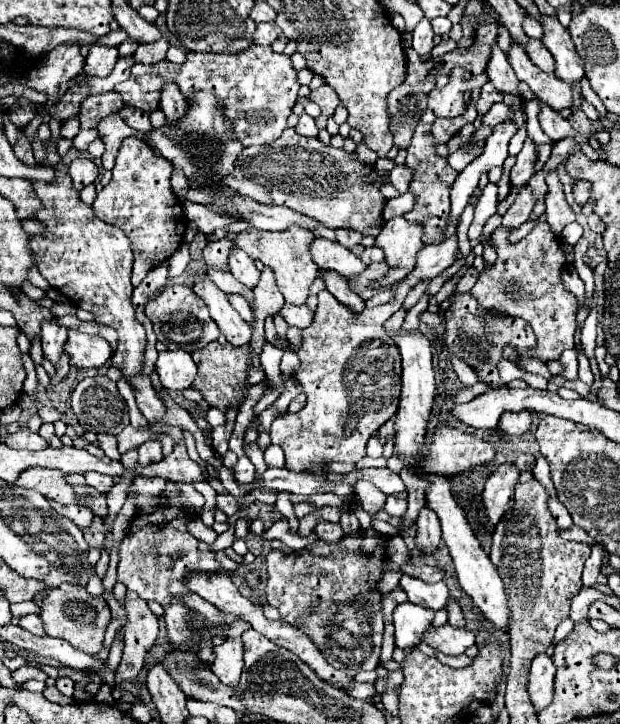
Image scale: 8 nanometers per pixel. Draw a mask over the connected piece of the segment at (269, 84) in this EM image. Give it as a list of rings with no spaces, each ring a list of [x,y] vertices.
[[[251,45],[249,49],[245,49],[237,55],[235,53],[195,53],[195,51],[189,51],[183,65],[175,65],[169,61],[149,65],[137,63],[137,65],[133,65],[133,73],[131,73],[129,81],[116,85],[114,90],[121,95],[125,105],[139,107],[145,113],[151,113],[151,111],[159,109],[161,85],[165,85],[169,81],[179,85],[185,99],[189,97],[189,93],[195,93],[195,91],[213,93],[217,97],[217,101],[221,101],[221,109],[225,109],[225,119],[229,119],[229,123],[233,125],[233,133],[235,133],[237,141],[241,141],[243,147],[273,143],[287,127],[287,117],[293,113],[293,105],[297,101],[297,91],[299,91],[297,71],[293,69],[291,59],[283,53],[273,53],[269,47],[263,47],[263,45]]]

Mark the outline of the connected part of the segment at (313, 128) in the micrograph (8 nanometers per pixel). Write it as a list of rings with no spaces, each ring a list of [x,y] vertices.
[[[307,113],[301,115],[299,125],[297,125],[295,129],[297,129],[297,133],[303,135],[303,137],[317,137],[317,135],[319,135],[319,129],[317,129],[317,125],[315,125],[315,119],[309,117]]]

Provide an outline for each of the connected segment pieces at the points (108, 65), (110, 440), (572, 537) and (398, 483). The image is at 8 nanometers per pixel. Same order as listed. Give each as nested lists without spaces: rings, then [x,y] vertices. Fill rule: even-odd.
[[[93,45],[87,59],[85,59],[85,73],[93,77],[107,77],[117,63],[117,47],[103,47]]]
[[[97,434],[99,447],[104,451],[105,455],[111,460],[120,460],[121,454],[117,448],[117,440],[114,435]]]
[[[573,525],[573,527],[569,527],[569,529],[559,529],[559,533],[561,533],[561,537],[565,537],[567,541],[579,541],[579,543],[587,543],[587,545],[597,545],[597,541],[593,541],[593,537],[589,537],[581,527],[577,527],[577,525]]]
[[[363,469],[363,471],[345,473],[345,475],[337,475],[337,473],[325,471],[323,475],[327,477],[327,481],[347,481],[351,487],[355,487],[355,483],[359,479],[365,479],[369,483],[373,483],[385,495],[391,495],[395,491],[405,491],[405,485],[403,485],[401,477],[395,475],[395,473],[391,473],[389,469]]]

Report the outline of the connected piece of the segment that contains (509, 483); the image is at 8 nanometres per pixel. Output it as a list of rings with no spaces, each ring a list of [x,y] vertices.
[[[511,463],[501,465],[495,473],[487,477],[481,497],[489,527],[495,527],[503,517],[503,513],[513,505],[513,489],[517,485],[517,479],[519,479],[519,469]]]

